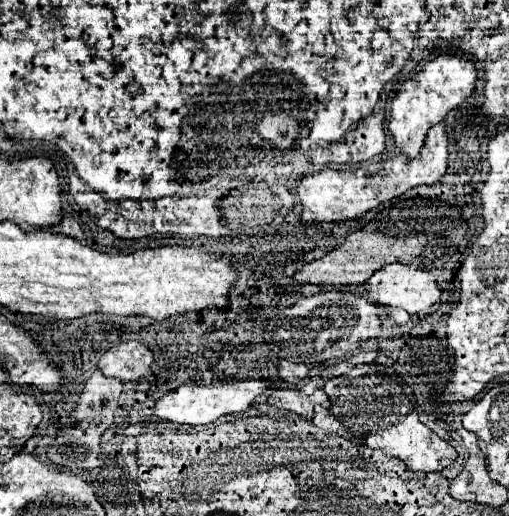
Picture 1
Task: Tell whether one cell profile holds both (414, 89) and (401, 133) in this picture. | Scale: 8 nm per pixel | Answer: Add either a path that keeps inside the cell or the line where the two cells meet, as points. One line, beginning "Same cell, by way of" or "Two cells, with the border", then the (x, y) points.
Same cell, by way of (423, 99)

